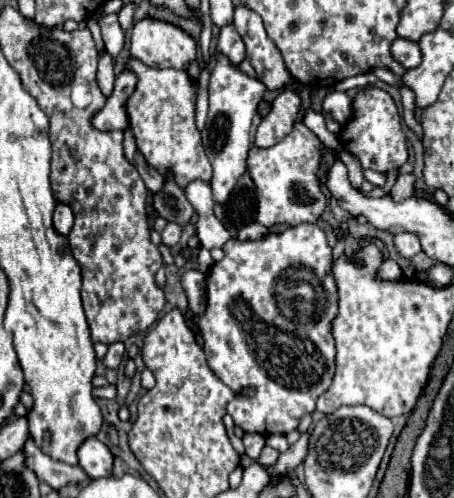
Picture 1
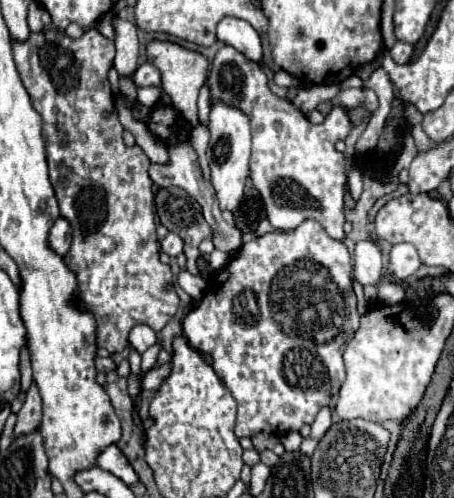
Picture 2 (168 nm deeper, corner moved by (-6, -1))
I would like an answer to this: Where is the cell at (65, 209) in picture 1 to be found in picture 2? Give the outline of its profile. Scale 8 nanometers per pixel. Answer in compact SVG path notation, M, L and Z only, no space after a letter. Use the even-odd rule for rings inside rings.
M62 217L56 219L52 229L50 229L50 235L48 235L48 247L56 255L64 257L66 251L70 249L70 239L72 239L72 235L70 235L70 223L66 223L66 219L62 219Z

